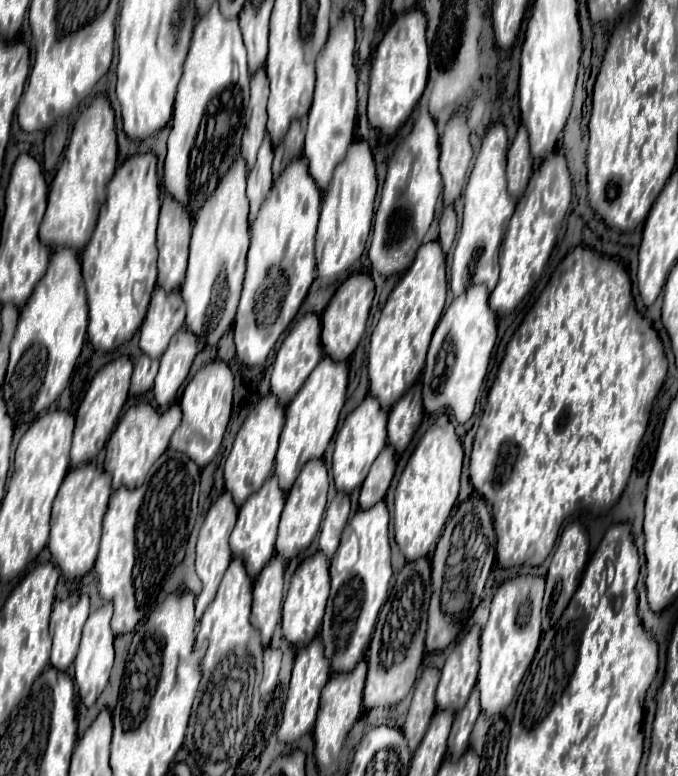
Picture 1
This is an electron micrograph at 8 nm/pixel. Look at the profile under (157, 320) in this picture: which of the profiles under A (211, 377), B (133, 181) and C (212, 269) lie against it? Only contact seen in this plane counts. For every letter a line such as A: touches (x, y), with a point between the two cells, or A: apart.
A: apart
B: touches (147, 307)
C: touches (184, 305)

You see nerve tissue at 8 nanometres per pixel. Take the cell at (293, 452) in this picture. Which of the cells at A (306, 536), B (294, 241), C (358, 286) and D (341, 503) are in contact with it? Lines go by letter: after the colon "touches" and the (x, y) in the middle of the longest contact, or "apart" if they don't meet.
A: touches (300, 469)
B: apart
C: touches (334, 359)
D: apart

